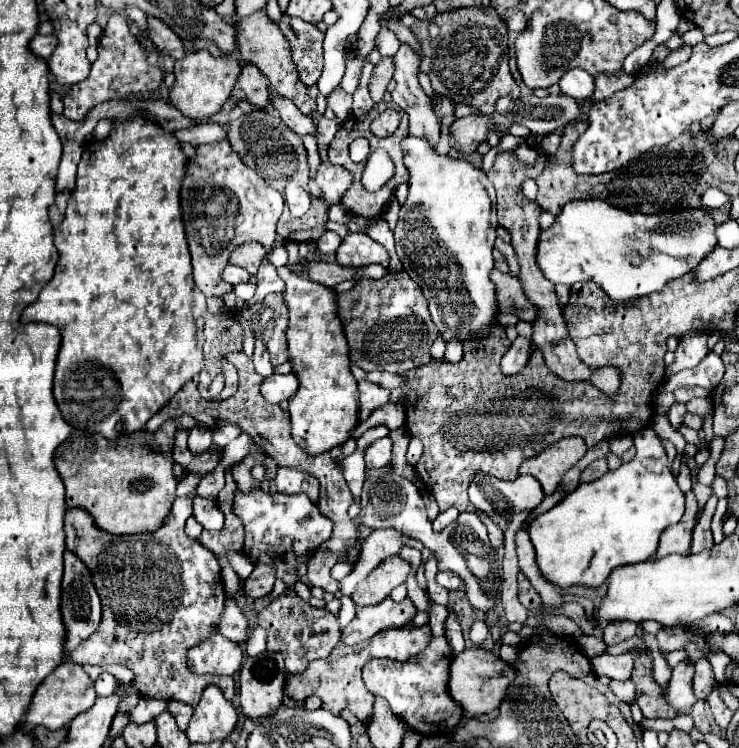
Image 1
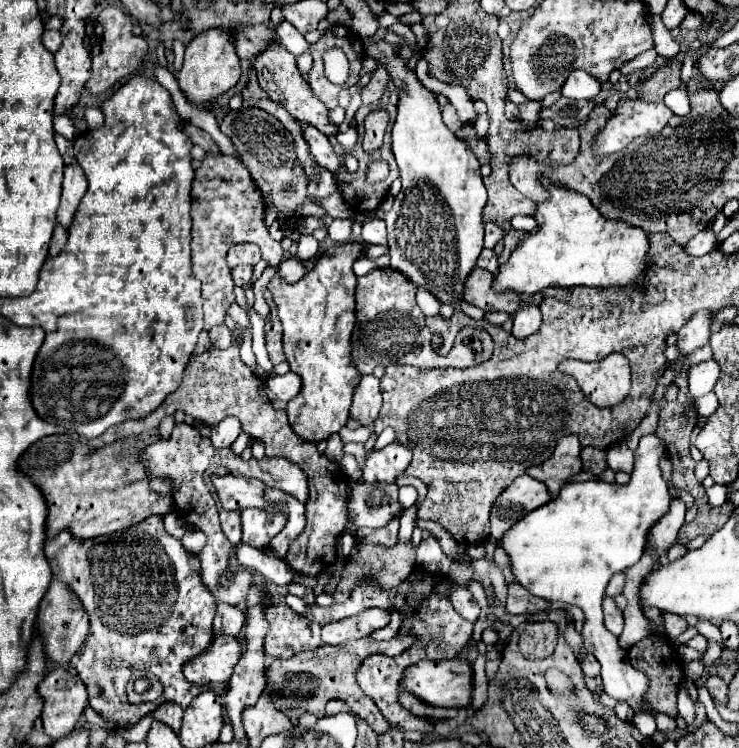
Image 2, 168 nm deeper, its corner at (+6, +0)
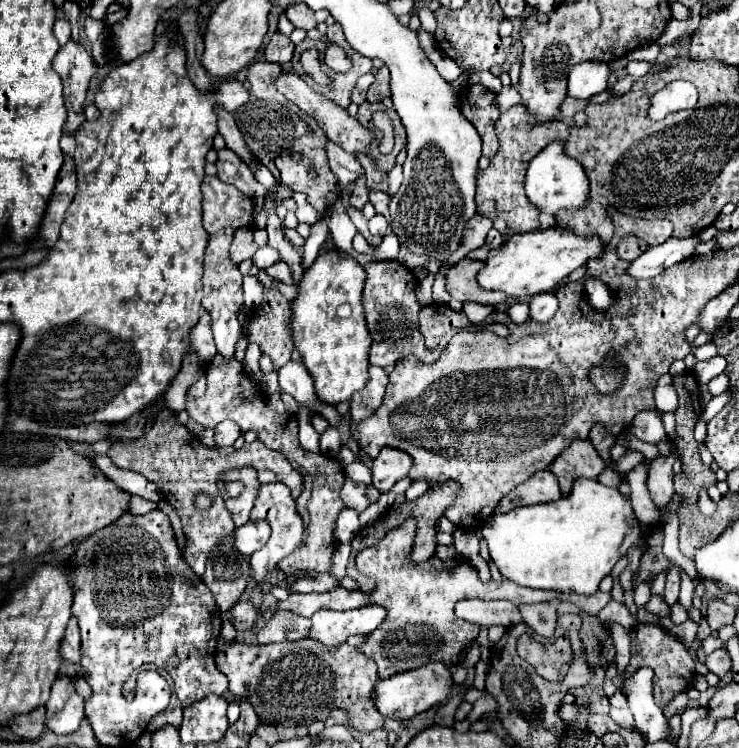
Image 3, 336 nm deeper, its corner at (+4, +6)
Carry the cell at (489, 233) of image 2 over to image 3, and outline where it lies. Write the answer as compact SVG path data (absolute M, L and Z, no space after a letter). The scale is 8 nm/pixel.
M475 216L467 222L467 228L465 228L465 234L463 234L463 248L459 248L459 252L455 254L455 260L467 256L471 250L479 248L485 244L485 238L487 238L487 232L493 228L493 222L483 218L483 216Z

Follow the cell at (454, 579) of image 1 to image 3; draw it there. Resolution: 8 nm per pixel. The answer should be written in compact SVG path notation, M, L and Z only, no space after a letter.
M461 600L457 604L457 616L475 622L479 626L513 626L521 622L519 608L511 602L483 602L483 600Z

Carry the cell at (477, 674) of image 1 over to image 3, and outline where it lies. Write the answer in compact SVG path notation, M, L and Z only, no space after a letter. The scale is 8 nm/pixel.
M433 660L419 668L395 674L387 680L379 680L375 686L375 706L383 716L397 718L397 720L411 720L413 716L447 700L447 696L451 694L451 688L453 688L451 670L441 660Z

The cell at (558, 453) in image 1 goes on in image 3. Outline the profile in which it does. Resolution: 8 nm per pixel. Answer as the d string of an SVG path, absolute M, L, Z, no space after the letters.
M575 438L549 466L549 470L557 476L561 494L567 496L571 492L571 484L577 478L597 478L605 468L605 462L595 452L589 440Z

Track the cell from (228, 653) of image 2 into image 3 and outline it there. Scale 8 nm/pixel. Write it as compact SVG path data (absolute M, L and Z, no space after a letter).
M305 638L299 642L283 642L283 644L267 644L267 646L255 646L245 642L231 642L229 646L219 642L215 664L219 664L219 670L229 680L229 690L235 696L249 696L251 704L255 704L255 710L261 718L261 722L271 724L283 724L283 726L309 726L315 720L327 720L329 710L333 706L347 708L353 720L353 726L361 732L371 732L375 728L383 728L385 716L377 710L373 690L379 680L377 676L377 664L369 660L363 652L357 648L351 648L349 644L341 644L337 648L329 648L325 644L319 644L317 640Z

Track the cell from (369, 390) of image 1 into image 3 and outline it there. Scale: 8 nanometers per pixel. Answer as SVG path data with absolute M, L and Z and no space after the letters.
M371 366L369 368L369 382L363 390L355 392L351 398L351 420L357 426L359 422L367 420L369 416L373 416L375 408L379 408L383 404L383 396L385 396L385 388L387 388L387 374L383 368Z

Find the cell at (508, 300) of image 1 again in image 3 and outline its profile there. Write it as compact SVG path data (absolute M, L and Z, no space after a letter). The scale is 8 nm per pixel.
M461 258L455 266L447 270L447 292L451 298L461 302L479 302L489 306L499 306L509 300L505 292L487 292L477 284L477 274L485 262L473 258Z

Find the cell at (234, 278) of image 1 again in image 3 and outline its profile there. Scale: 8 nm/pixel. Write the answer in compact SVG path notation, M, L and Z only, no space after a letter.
M265 246L265 248L259 248L255 254L253 254L253 258L251 258L251 262L253 262L253 268L269 268L271 264L275 264L279 260L279 254L277 254L277 250L273 250L273 248L269 248L269 246Z

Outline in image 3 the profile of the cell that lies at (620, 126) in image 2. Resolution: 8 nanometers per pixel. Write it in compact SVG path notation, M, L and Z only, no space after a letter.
M671 82L663 90L659 90L651 96L647 116L651 120L659 122L671 112L683 110L683 108L693 108L695 102L697 102L697 96L695 96L693 84L689 84L689 82Z

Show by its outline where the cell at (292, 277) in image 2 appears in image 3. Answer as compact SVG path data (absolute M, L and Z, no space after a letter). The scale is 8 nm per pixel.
M277 262L271 268L267 268L267 274L273 276L275 280L281 280L285 284L293 284L293 276L291 276L291 268L285 262Z

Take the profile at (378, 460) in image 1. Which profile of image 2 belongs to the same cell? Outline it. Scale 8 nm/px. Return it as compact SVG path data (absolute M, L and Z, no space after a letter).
M399 442L369 454L363 468L363 482L395 482L411 462L411 450Z

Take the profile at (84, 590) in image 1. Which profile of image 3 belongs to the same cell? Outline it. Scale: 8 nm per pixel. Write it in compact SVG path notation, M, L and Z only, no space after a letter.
M71 616L67 630L65 630L65 638L61 642L61 656L69 662L79 662L79 646L81 646L81 638L79 638L79 624L77 618Z

